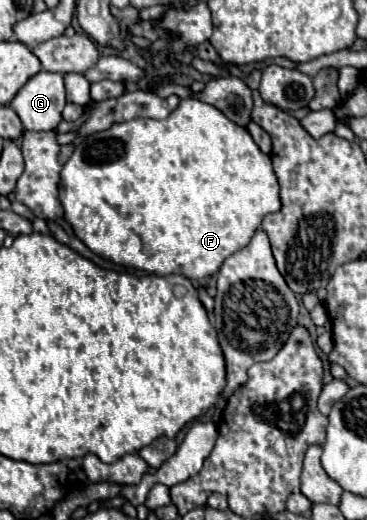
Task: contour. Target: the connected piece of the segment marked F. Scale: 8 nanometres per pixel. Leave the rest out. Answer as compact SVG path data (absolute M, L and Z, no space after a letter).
M183 99L179 103L177 111L173 111L165 121L133 119L133 121L117 123L117 125L113 125L107 131L89 135L75 149L71 159L65 163L65 167L61 171L59 191L61 191L63 209L65 209L65 221L73 227L75 235L93 253L97 253L99 257L103 257L105 261L111 261L115 265L123 265L123 267L131 267L131 269L141 269L141 271L155 273L155 275L161 275L161 277L163 275L171 275L171 273L179 273L179 275L185 275L187 279L193 279L193 281L203 281L205 277L215 275L229 255L233 255L235 251L243 249L251 241L251 237L259 229L263 217L281 209L279 181L275 177L275 171L273 171L273 165L271 165L271 157L265 155L259 149L259 145L253 141L251 133L245 127L233 123L219 109L215 109L213 105L207 105L207 103L199 101L199 99Z

